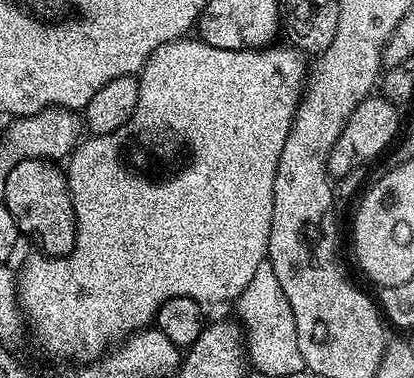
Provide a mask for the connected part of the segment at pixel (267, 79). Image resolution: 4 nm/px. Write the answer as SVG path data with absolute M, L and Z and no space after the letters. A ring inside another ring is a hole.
M185 36L159 46L138 75L138 104L130 120L126 120L122 128L109 134L85 137L72 151L66 162L66 177L72 193L72 207L76 213L75 251L65 258L49 258L47 254L33 253L33 258L26 259L24 267L19 267L18 270L18 293L22 313L30 327L30 334L32 330L37 344L46 353L53 354L56 358L99 359L113 343L119 344L129 335L151 327L158 308L166 300L174 296L190 296L201 304L228 301L231 303L240 297L240 293L248 287L250 280L254 280L254 272L258 272L258 268L265 265L268 257L278 156L282 152L282 144L286 144L286 136L292 130L296 107L304 97L306 85L305 55L291 45L276 45L272 44L267 48L223 50L195 37Z

